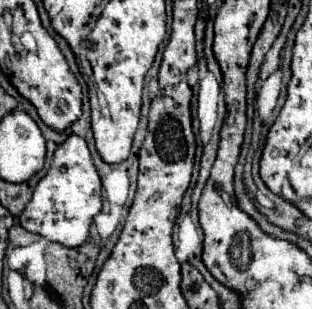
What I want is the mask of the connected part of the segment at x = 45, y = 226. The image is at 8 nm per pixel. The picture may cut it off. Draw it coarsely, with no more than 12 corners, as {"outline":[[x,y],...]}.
{"outline":[[67,139],[21,225],[79,247],[101,211],[85,139]]}

